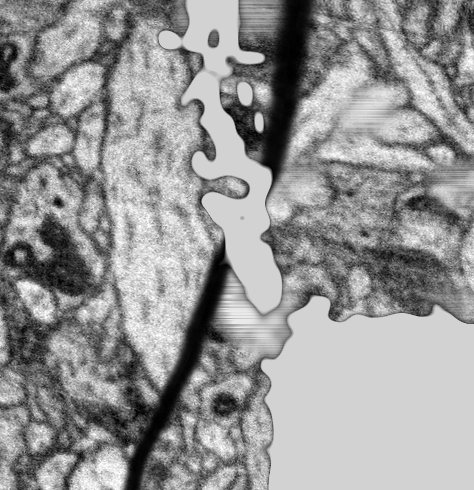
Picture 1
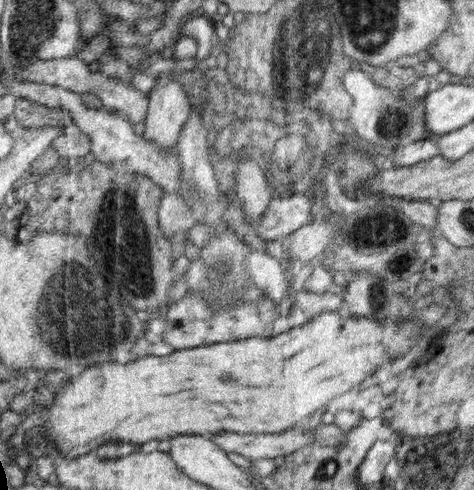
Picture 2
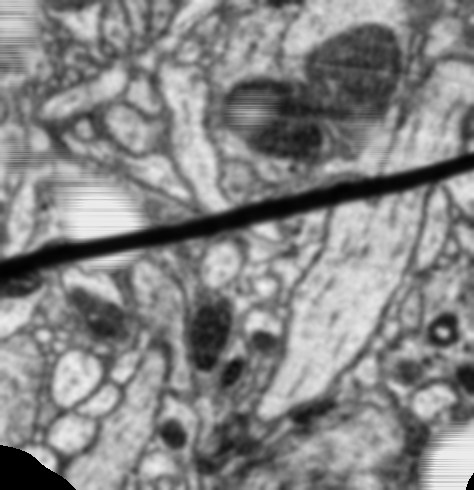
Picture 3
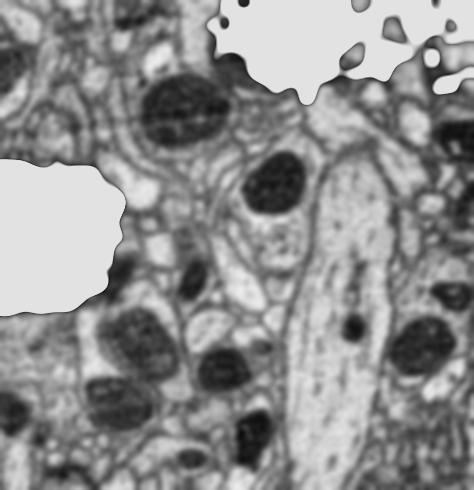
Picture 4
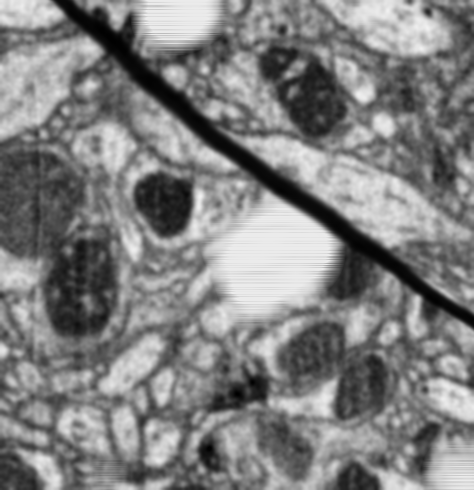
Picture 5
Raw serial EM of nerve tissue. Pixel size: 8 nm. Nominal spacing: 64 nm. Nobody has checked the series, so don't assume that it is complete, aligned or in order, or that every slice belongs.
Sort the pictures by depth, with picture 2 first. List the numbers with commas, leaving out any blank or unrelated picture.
2, 3, 1, 5, 4

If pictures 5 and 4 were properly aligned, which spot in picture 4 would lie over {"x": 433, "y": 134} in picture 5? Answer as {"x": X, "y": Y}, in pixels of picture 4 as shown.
{"x": 403, "y": 463}

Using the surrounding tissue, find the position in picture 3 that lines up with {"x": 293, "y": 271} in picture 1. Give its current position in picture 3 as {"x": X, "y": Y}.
{"x": 167, "y": 264}

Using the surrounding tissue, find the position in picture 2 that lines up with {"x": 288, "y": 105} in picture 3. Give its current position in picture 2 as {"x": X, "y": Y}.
{"x": 107, "y": 245}

